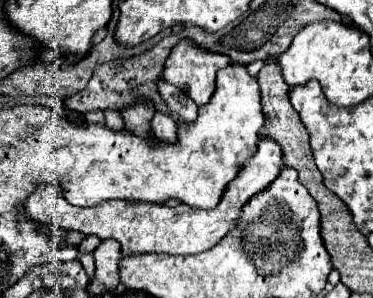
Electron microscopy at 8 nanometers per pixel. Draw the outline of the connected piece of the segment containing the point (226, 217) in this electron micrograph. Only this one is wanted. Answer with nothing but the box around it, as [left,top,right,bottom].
[27,139,283,255]

